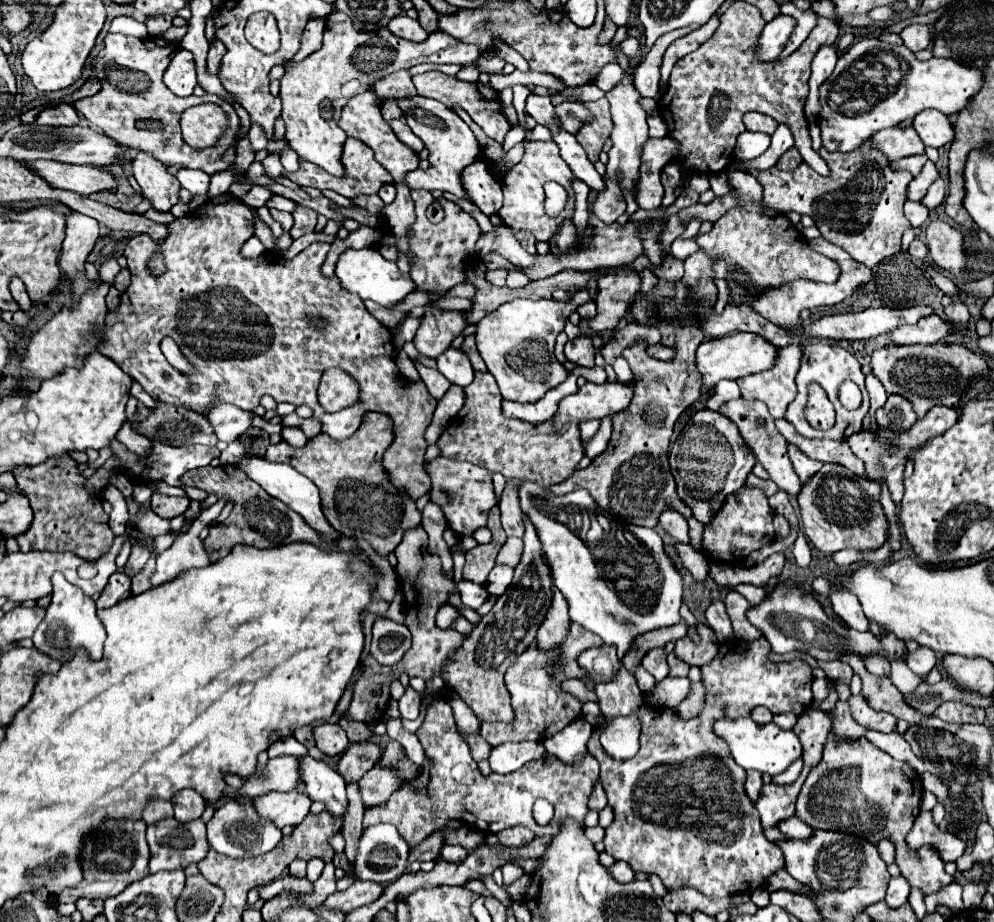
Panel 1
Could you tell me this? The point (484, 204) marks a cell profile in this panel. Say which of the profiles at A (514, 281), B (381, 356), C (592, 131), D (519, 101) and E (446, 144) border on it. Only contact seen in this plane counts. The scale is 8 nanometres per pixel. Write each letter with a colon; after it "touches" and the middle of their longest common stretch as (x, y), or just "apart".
A: apart
B: apart
C: apart
D: apart
E: touches (461, 178)

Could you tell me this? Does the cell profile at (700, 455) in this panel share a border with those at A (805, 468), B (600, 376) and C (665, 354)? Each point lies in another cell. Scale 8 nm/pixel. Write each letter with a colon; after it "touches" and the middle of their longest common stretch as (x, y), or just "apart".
A: apart
B: apart
C: apart

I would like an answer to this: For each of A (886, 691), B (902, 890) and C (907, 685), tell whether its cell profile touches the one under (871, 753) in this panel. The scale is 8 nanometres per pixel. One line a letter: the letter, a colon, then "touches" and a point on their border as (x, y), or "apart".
A: apart
B: touches (906, 879)
C: apart

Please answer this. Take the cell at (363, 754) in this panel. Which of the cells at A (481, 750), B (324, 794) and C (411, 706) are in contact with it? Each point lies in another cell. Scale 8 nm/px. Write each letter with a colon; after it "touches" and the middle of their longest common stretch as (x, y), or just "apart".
A: apart
B: touches (339, 774)
C: apart

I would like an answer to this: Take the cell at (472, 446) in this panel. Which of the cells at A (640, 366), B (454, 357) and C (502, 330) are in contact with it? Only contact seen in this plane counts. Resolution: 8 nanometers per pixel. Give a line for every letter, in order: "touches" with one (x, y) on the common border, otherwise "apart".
A: touches (631, 399)
B: touches (471, 381)
C: touches (495, 383)

